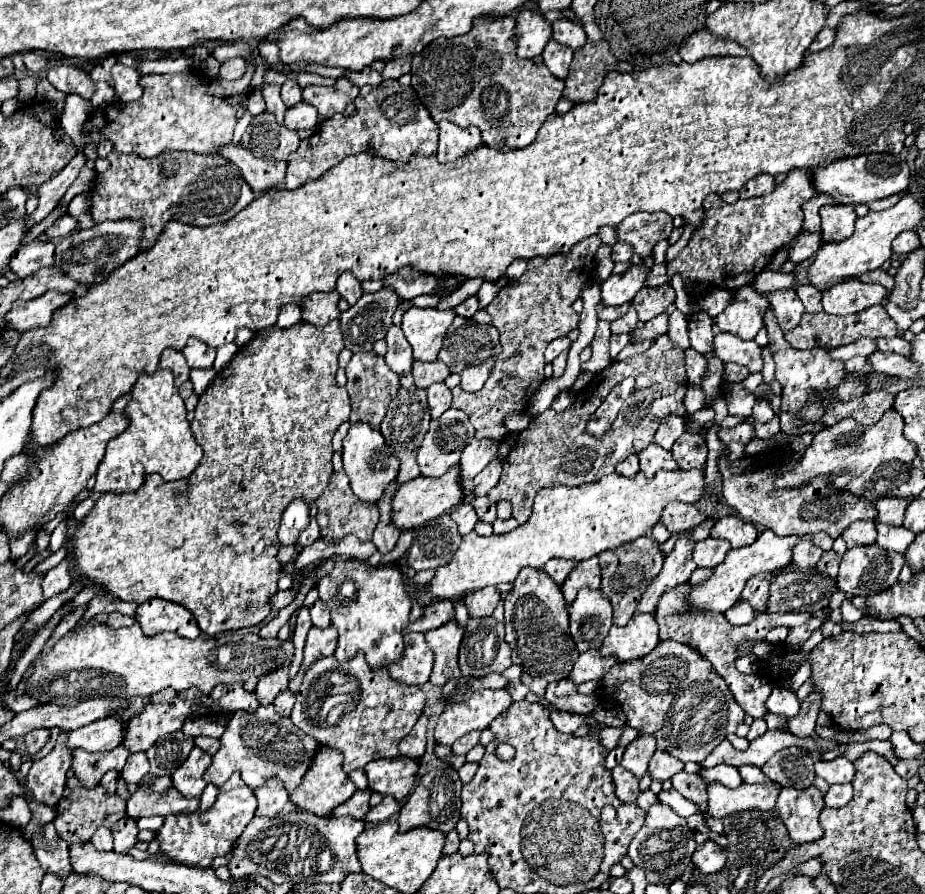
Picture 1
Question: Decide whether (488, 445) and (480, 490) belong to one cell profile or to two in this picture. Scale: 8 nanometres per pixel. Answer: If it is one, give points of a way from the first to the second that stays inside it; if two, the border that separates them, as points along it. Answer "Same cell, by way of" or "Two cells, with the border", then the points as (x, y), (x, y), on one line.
Two cells, with the border (471, 483), (473, 479), (480, 472), (482, 472), (482, 470), (484, 470), (486, 466), (488, 466), (488, 464), (492, 463), (492, 460), (498, 458)

